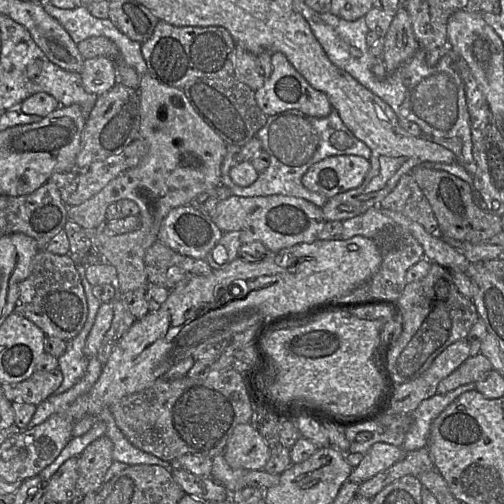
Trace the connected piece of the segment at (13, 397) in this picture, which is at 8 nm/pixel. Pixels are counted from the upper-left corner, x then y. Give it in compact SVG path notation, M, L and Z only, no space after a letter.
M57 368L47 372L35 371L27 380L1 386L5 397L11 403L24 402L38 406L55 393L62 380L62 372Z

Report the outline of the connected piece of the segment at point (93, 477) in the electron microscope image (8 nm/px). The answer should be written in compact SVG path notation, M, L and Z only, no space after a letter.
M104 435L89 444L78 457L77 489L80 496L100 489L106 472L114 462L112 453L113 444Z

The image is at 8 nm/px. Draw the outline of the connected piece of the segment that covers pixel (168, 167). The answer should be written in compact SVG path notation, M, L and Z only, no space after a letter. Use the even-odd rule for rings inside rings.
M147 72L140 76L138 93L139 137L148 143L148 153L137 166L119 174L90 199L67 208L68 220L89 231L92 250L116 268L116 286L121 295L149 285L145 252L158 241L163 220L173 208L189 205L200 193L220 185L221 164L228 147L194 111L182 89L163 84ZM123 199L138 205L140 226L125 234L108 235L102 230L107 222L106 210Z

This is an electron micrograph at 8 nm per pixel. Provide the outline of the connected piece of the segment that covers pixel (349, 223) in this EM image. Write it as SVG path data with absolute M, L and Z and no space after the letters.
M380 204L375 205L363 214L343 221L341 240L347 240L354 236L373 239L382 228L395 223L392 219L380 213L381 210Z

